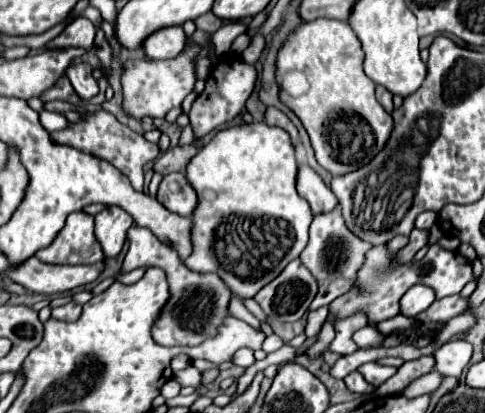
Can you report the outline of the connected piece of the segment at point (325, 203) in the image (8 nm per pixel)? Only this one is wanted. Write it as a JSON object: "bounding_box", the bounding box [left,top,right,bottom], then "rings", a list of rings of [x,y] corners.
{"bounding_box":[296,164,338,214],"rings":[[[298,164],[296,190],[304,200],[308,200],[312,214],[332,210],[332,206],[336,206],[338,202],[332,190],[322,182],[322,178],[308,164]]]}

